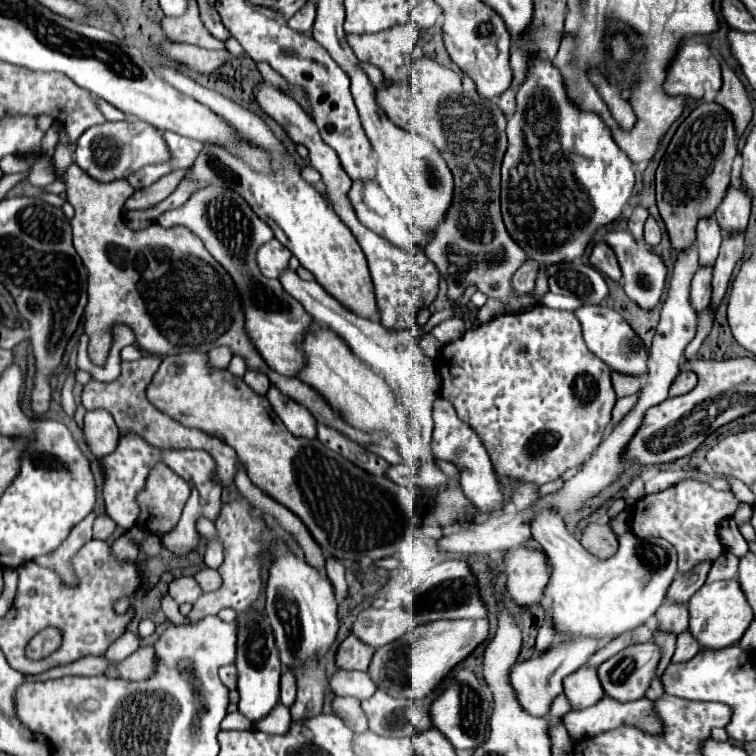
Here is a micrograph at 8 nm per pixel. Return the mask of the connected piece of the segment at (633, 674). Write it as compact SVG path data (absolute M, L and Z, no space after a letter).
M650 641L632 645L610 657L598 667L598 679L604 693L618 703L642 699L650 687L658 659L660 649Z

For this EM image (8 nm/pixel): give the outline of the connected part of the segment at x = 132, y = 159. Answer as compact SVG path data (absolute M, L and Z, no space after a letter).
M130 121L130 123L102 123L96 127L90 127L84 131L78 139L74 161L76 165L86 171L96 181L116 181L122 177L128 177L130 173L138 171L144 165L150 163L162 163L168 159L168 147L162 139L162 133L154 127L150 127L144 121Z

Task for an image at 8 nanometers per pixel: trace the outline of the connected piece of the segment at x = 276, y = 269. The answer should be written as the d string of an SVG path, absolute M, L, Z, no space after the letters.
M272 239L258 249L256 263L258 263L258 269L262 275L266 275L270 279L278 279L282 269L288 267L290 257L292 257L292 253L278 239Z

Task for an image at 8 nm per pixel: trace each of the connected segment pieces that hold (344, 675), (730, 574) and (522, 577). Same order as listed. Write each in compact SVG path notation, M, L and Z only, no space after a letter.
M336 671L330 679L330 687L336 695L350 695L358 699L368 699L378 689L366 671Z
M724 551L710 569L710 575L706 577L706 583L714 583L714 581L726 581L726 579L734 579L738 573L738 557L730 551Z
M528 547L506 549L502 555L506 555L506 587L510 597L520 605L538 603L550 575L546 555L540 549Z

